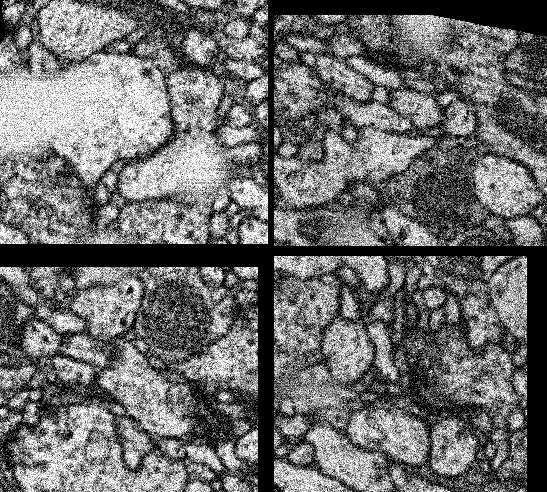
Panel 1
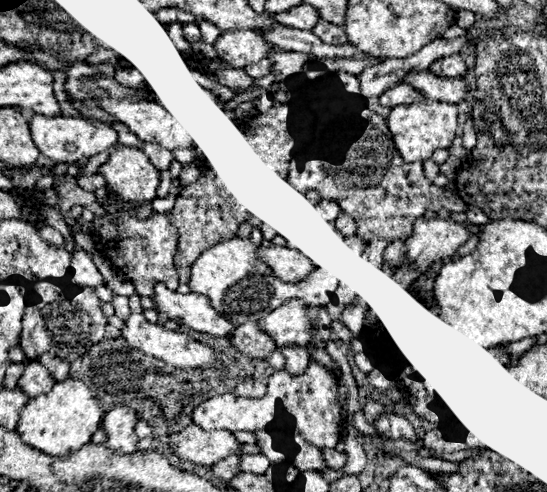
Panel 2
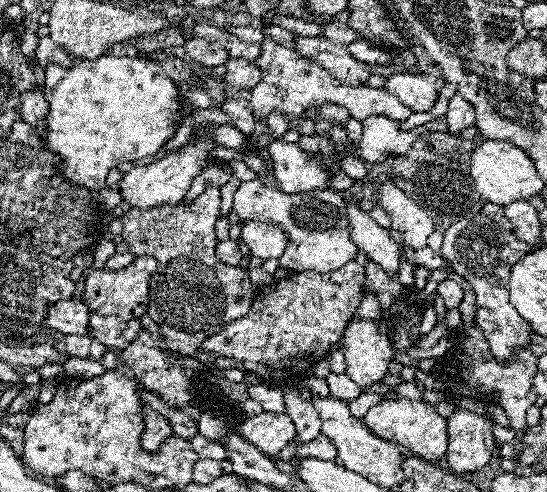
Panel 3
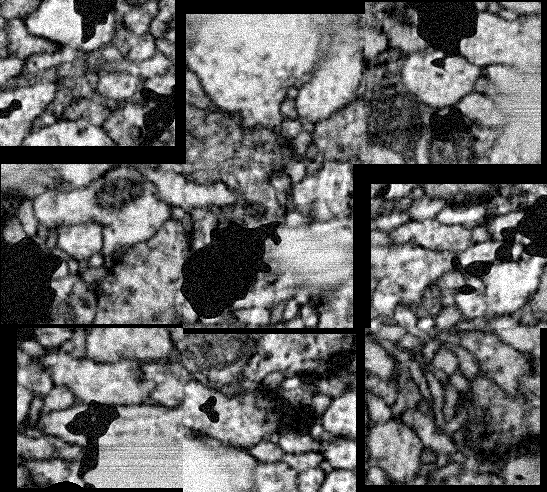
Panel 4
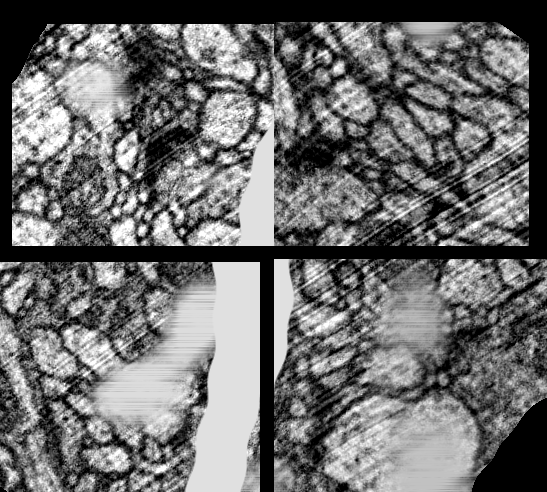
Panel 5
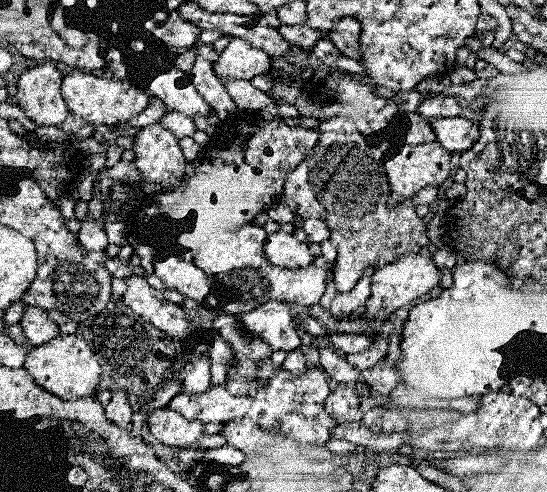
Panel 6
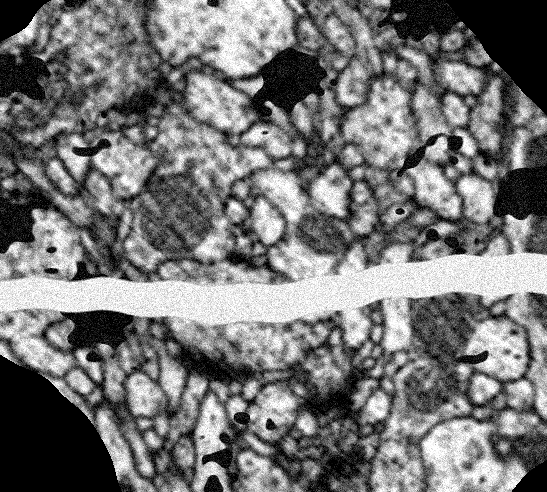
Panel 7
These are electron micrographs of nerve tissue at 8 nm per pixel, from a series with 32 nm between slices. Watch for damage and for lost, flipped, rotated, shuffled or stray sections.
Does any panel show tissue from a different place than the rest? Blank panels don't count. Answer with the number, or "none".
none

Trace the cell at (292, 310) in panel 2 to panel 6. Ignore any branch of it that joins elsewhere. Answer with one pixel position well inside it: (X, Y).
(274, 322)

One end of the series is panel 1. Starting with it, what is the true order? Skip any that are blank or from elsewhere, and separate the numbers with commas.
1, 4, 3, 6, 7, 5, 2

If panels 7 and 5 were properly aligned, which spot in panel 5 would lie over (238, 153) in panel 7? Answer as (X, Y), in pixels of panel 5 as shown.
(358, 333)

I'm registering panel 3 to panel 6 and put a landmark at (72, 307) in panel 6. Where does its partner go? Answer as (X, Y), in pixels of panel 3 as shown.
(483, 229)

